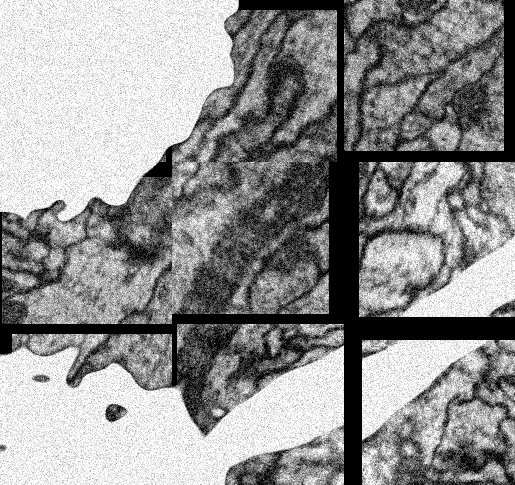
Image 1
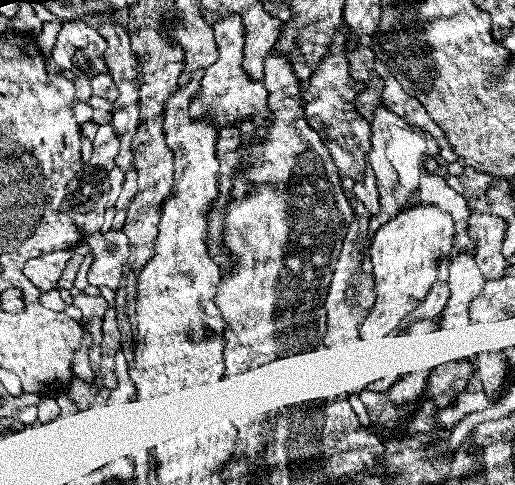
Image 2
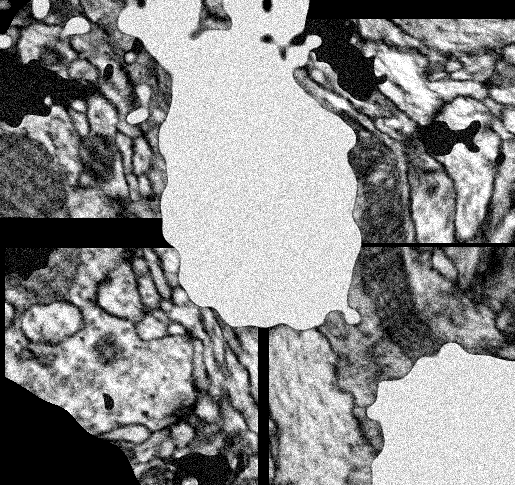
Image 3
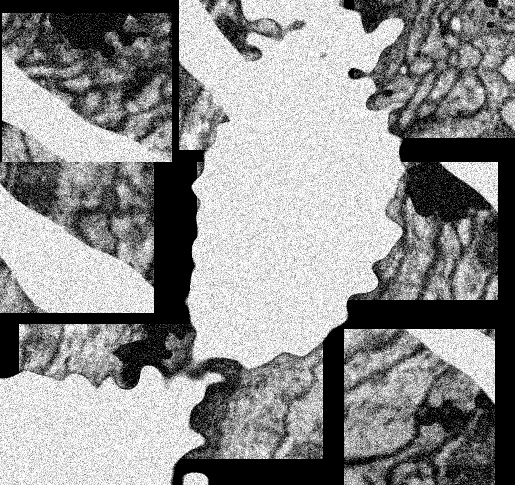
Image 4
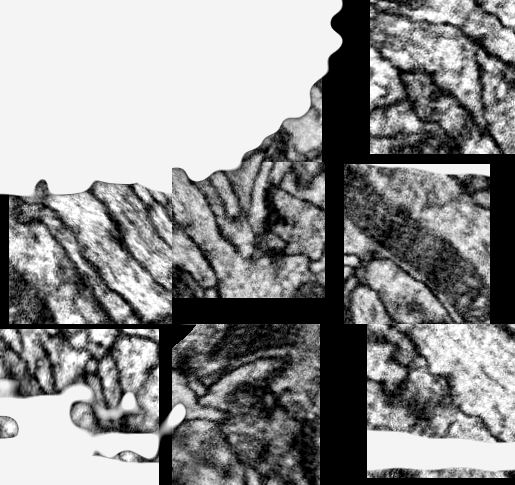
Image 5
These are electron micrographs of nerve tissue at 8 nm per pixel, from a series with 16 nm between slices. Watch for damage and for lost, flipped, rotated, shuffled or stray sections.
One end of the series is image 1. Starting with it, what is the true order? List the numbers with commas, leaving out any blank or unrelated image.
1, 4, 3, 5, 2

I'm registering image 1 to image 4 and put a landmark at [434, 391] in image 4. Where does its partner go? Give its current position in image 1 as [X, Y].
[311, 283]

